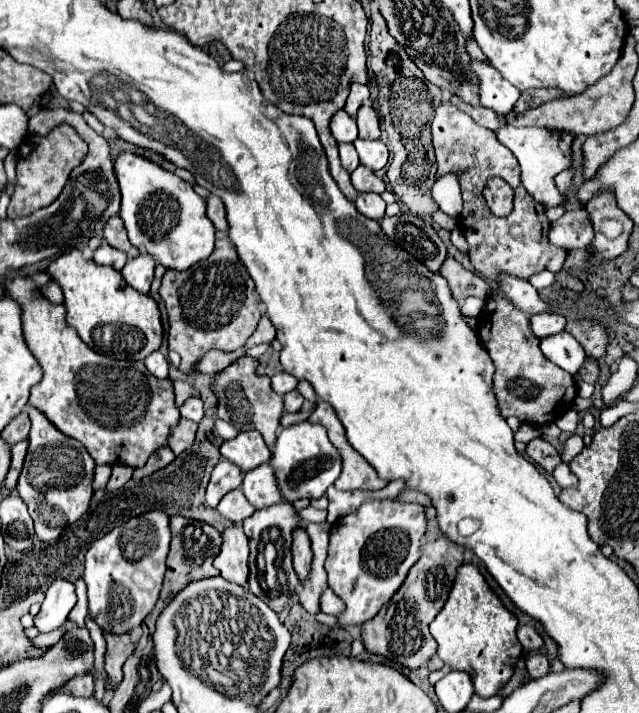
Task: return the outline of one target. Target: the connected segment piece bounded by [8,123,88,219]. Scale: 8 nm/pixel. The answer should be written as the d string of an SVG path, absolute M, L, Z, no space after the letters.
M60 123L48 135L28 135L18 147L18 165L16 165L16 185L8 205L8 217L22 217L34 213L36 209L48 207L62 193L70 171L82 163L88 153L88 145L76 133L72 125Z

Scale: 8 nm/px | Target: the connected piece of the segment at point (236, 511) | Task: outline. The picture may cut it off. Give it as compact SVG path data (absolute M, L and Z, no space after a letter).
M240 489L226 493L216 509L220 515L230 519L232 523L242 523L246 517L250 517L256 511L254 505L248 503L248 499L244 497L244 493Z

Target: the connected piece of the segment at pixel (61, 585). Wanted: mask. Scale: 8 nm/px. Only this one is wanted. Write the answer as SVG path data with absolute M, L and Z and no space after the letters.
M56 579L46 591L42 607L34 617L34 627L40 633L48 633L62 627L74 605L76 605L74 585L64 579Z

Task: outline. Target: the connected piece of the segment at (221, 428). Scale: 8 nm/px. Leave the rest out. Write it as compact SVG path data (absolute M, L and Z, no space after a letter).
M216 419L216 433L222 437L222 439L232 439L236 437L240 431L232 425L232 423L226 423L222 419Z

